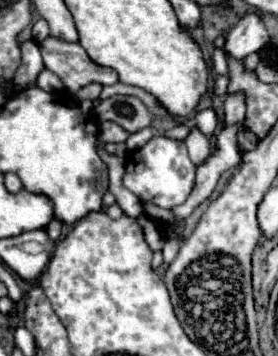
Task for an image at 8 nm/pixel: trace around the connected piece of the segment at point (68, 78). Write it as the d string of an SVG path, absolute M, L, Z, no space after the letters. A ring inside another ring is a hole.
M48 36L46 40L38 42L38 46L44 68L52 70L72 94L92 82L102 86L118 82L118 74L106 66L94 64L78 42L62 42L60 38Z

